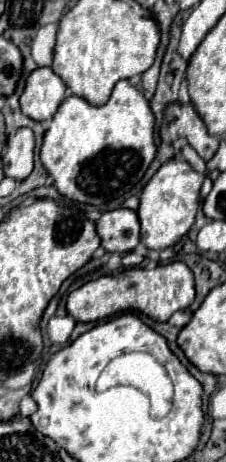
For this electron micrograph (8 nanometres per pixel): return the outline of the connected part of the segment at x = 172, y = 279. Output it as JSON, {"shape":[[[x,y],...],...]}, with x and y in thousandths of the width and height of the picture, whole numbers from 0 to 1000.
{"shape":[[[805,565],[699,574],[677,582],[584,578],[531,591],[478,591],[372,613],[301,639],[301,677],[363,699],[434,695],[540,673],[619,673],[681,695],[743,695],[761,677],[823,669],[858,652],[858,600]]]}

